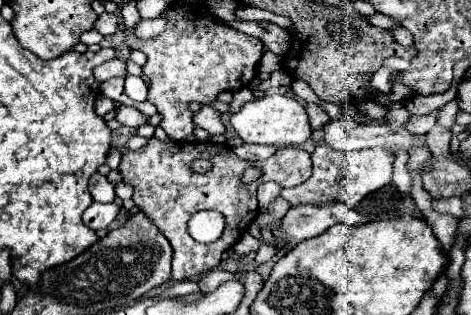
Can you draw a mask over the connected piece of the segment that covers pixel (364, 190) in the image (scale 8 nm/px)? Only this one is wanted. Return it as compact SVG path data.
M369 148L349 152L351 156L343 174L343 192L339 200L347 206L357 206L367 194L387 186L393 172L393 152L383 148Z

